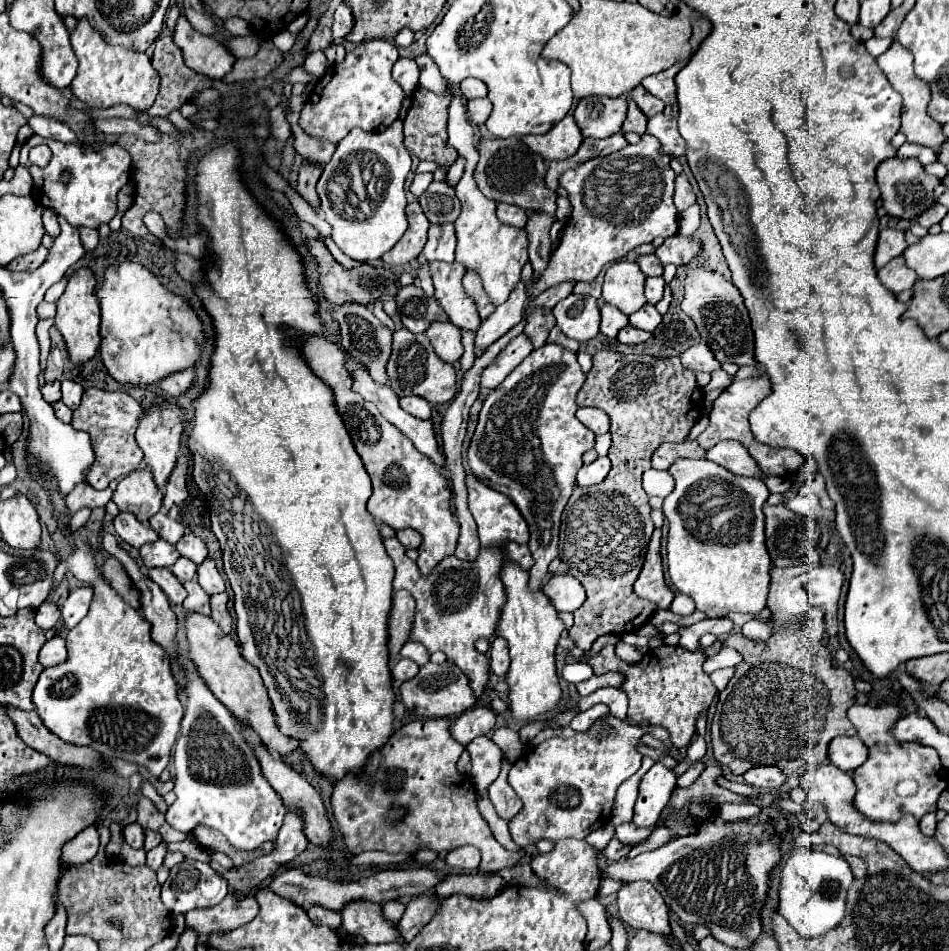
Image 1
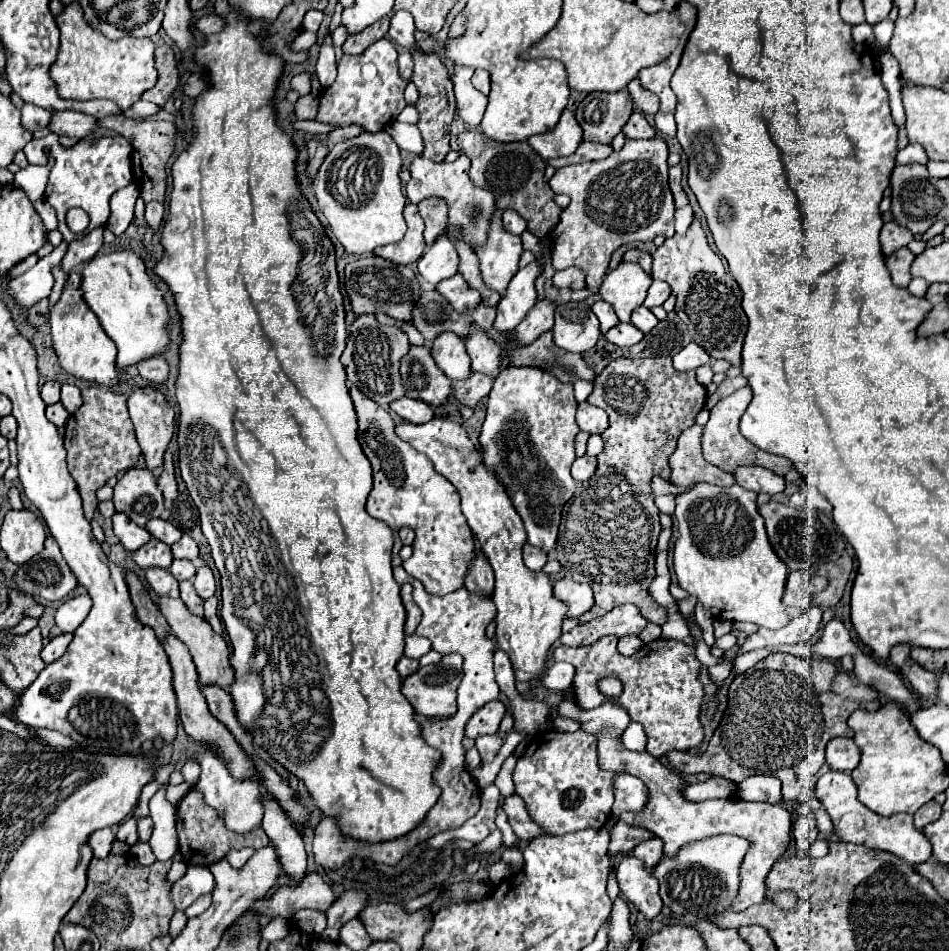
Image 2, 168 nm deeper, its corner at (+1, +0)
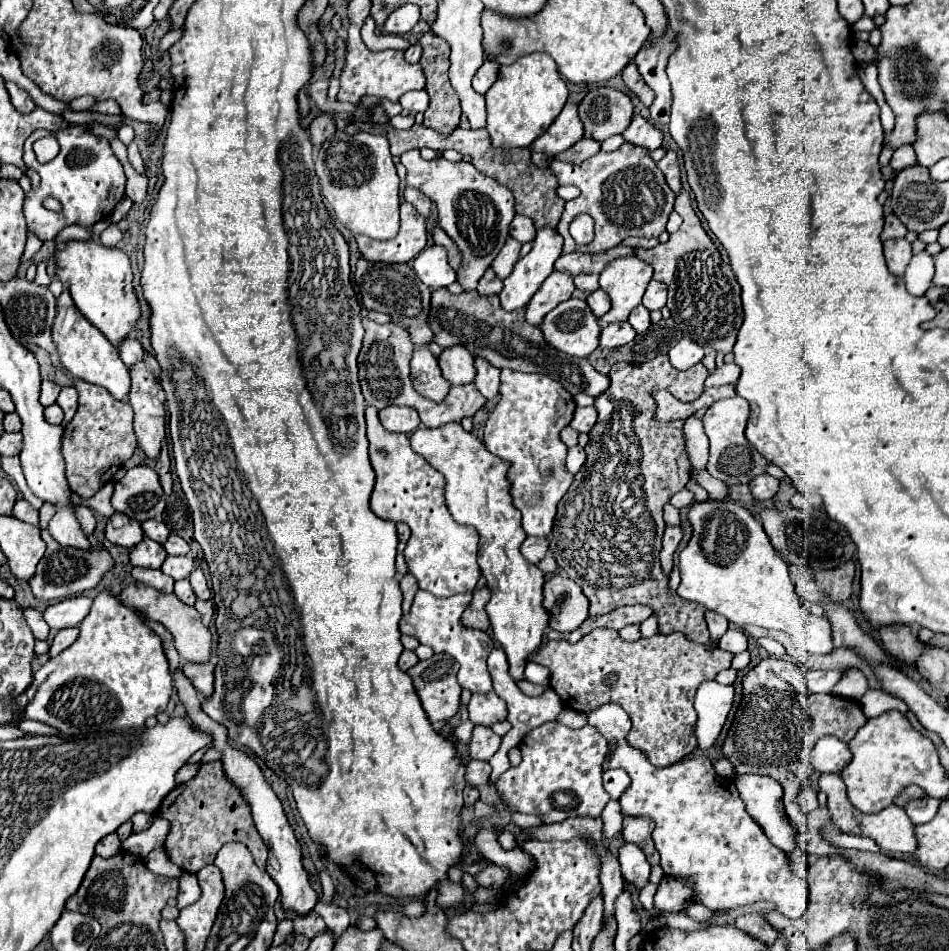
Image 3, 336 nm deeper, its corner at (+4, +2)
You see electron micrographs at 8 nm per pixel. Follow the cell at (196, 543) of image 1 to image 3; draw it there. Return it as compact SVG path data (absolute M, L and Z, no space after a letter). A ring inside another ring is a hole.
M169 535L169 539L165 541L163 547L169 555L187 555L189 553L189 545L179 535Z

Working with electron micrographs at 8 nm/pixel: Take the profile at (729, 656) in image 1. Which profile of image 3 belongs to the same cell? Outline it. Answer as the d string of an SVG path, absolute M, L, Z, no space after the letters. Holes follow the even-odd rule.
M717 681L701 683L695 695L695 709L699 713L695 737L699 753L695 759L679 761L665 769L657 769L639 749L625 743L631 719L623 707L607 703L585 715L589 725L603 731L609 743L617 743L617 749L605 759L603 767L621 767L629 773L631 785L619 797L621 811L623 815L651 817L655 821L651 837L667 877L693 883L695 899L713 911L769 899L777 905L781 915L799 919L809 905L809 887L805 879L791 871L787 855L765 837L763 829L745 811L737 787L731 785L731 779L719 777L707 757L707 751L715 745L727 721L733 699L733 687L719 685Z

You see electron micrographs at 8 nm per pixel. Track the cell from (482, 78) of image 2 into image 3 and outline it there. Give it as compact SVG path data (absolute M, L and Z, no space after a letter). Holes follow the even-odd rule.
M485 61L483 67L479 67L479 71L477 71L475 77L473 77L473 89L475 89L477 93L485 95L487 89L495 83L495 79L497 79L497 75L499 75L499 67L501 67L501 65L495 63L495 61Z

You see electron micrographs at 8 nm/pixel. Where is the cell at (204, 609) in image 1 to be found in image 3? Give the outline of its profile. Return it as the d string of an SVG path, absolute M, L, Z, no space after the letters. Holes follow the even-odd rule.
M183 579L183 581L175 581L175 595L183 601L183 603L187 603L187 605L193 605L195 603L195 593L193 593L193 589L191 589L191 585L189 585L189 579Z

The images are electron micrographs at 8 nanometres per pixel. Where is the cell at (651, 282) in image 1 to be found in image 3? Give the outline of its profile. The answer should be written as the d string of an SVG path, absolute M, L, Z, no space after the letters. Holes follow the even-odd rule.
M651 281L645 295L643 295L643 305L653 311L653 309L663 309L667 301L667 287L659 281Z

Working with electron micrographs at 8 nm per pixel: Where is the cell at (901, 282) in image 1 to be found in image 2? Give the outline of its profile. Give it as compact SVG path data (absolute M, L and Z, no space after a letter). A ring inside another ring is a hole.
M906 247L894 251L890 257L886 257L886 269L890 271L892 283L896 287L908 287L910 283L910 265L914 261L914 253L910 253Z

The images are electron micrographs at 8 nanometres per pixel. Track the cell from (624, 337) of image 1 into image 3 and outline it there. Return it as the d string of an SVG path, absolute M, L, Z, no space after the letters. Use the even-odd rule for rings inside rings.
M627 321L625 323L611 323L601 331L601 347L605 347L605 349L621 347L633 339L635 339L635 331Z

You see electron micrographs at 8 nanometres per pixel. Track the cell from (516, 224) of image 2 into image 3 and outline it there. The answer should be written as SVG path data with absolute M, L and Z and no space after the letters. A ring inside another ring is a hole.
M515 215L513 223L511 223L511 237L517 239L519 243L527 243L535 239L535 225L529 217L523 215Z

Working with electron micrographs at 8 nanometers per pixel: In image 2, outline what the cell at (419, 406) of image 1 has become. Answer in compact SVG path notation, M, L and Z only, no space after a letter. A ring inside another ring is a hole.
M400 397L400 399L392 401L390 409L400 419L414 421L414 423L426 423L434 417L434 411L430 405L426 405L424 401L418 401L418 399L410 399L410 397Z

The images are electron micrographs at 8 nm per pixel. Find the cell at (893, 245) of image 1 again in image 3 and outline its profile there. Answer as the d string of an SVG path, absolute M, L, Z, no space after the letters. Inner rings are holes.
M887 215L885 217L885 227L883 227L883 233L881 233L881 241L887 241L887 239L897 239L897 237L905 237L907 233L907 227L899 221L897 215Z

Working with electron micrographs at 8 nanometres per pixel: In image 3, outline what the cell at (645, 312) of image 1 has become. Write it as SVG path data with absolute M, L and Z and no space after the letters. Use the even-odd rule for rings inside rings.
M643 305L635 307L633 313L629 315L629 323L631 323L631 327L633 327L637 333L645 333L645 331L649 329L649 325L651 325L651 321L649 321L649 311L647 311Z

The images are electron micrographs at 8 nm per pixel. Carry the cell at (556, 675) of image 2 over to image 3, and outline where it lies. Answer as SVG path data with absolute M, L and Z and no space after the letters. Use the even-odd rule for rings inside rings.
M533 661L527 663L525 677L527 677L527 681L531 681L535 685L549 685L549 669L541 667L541 665L533 663Z

